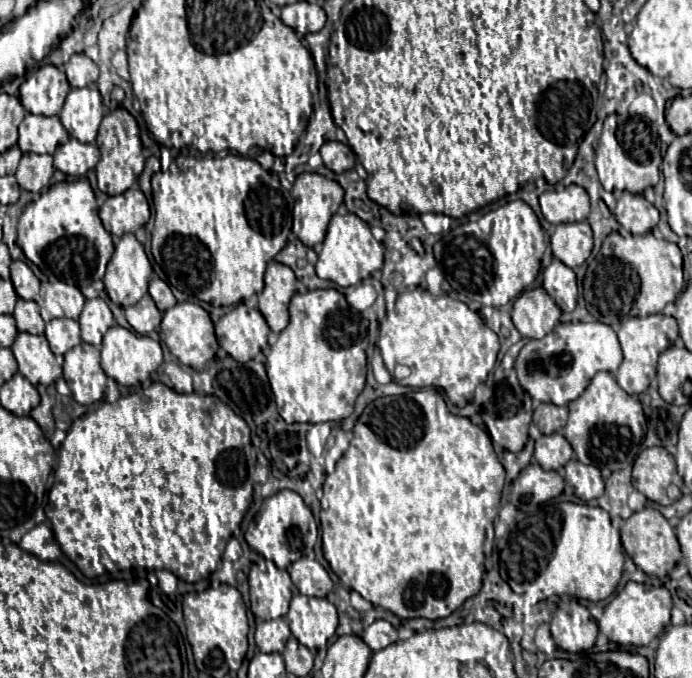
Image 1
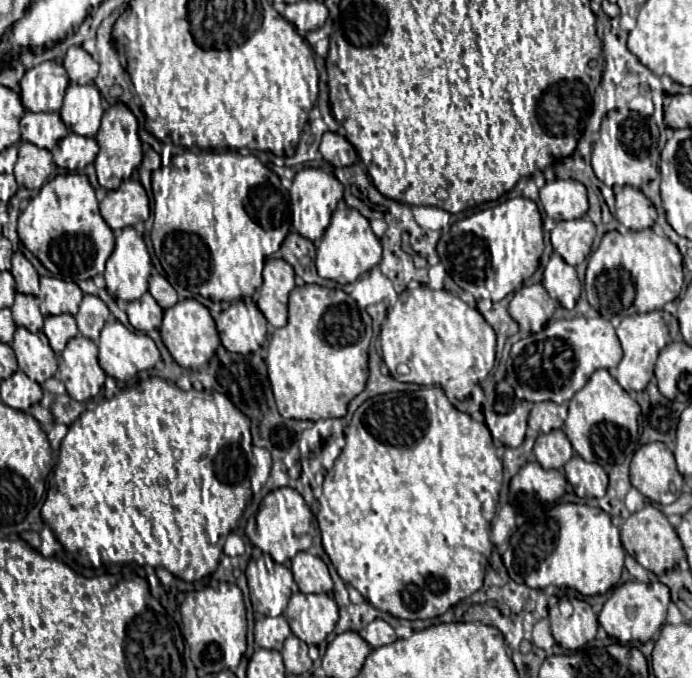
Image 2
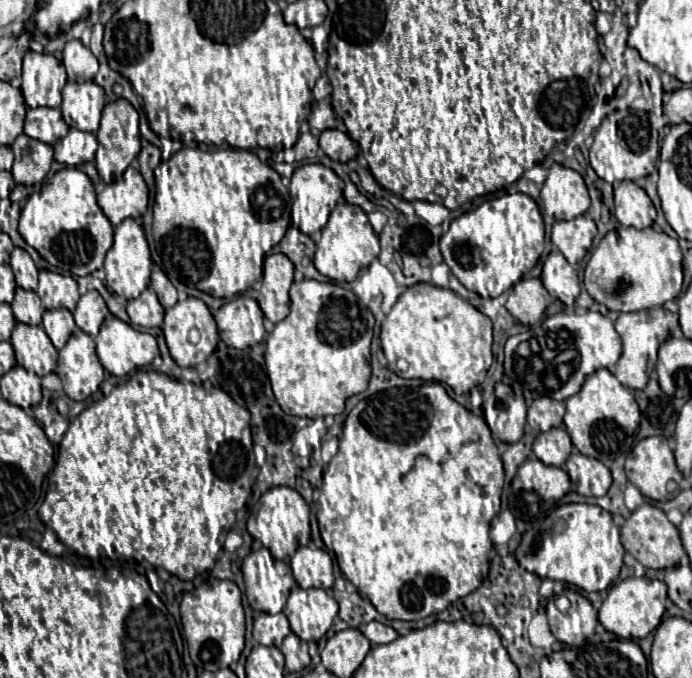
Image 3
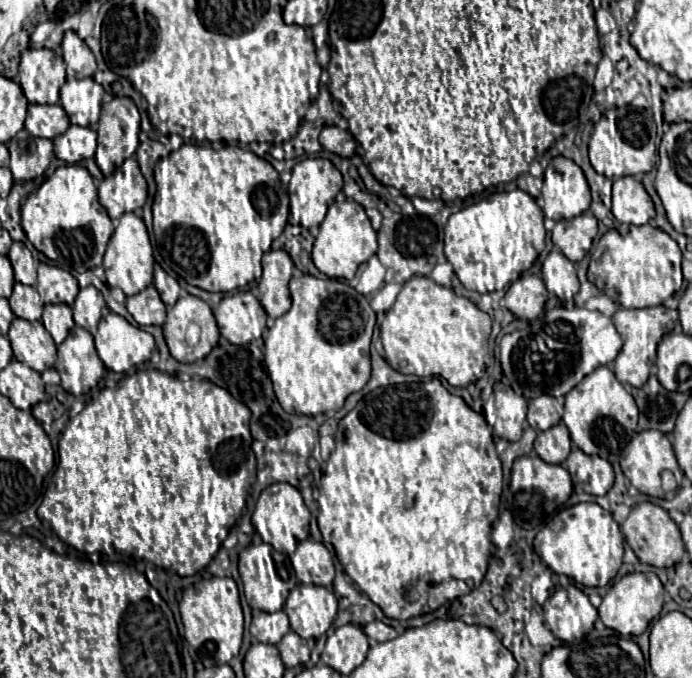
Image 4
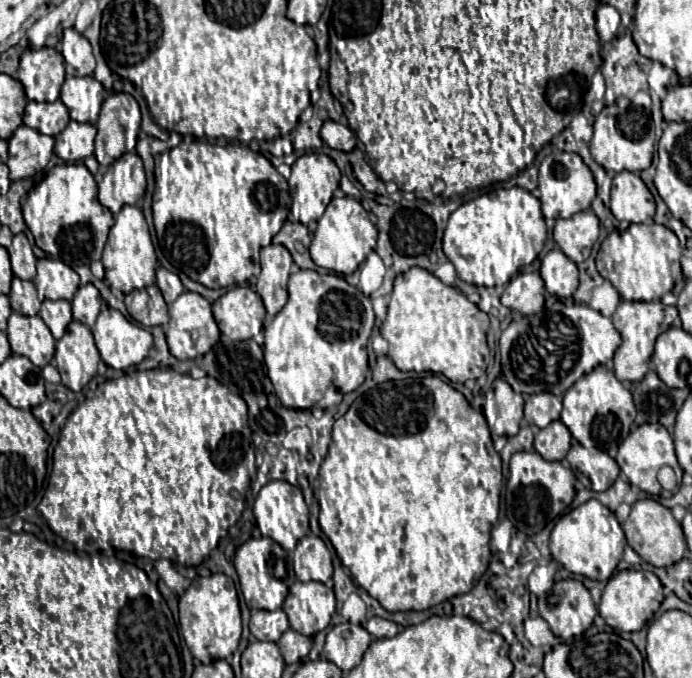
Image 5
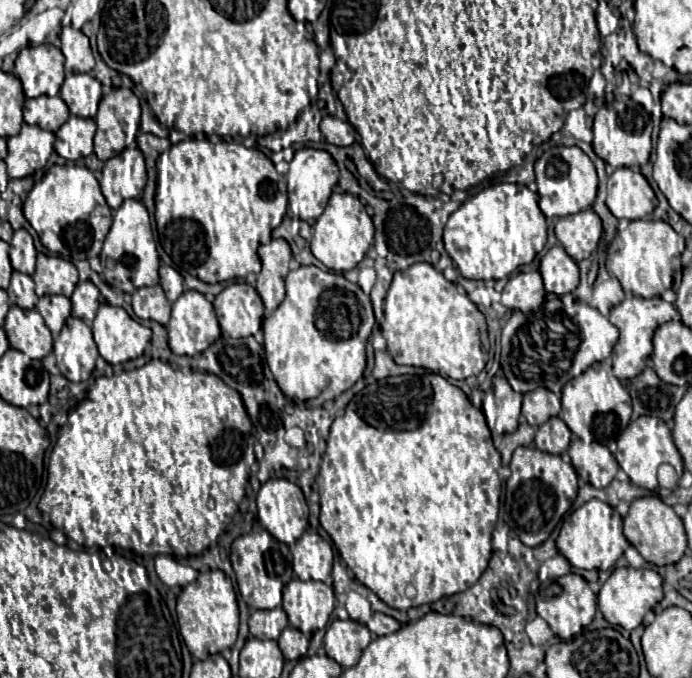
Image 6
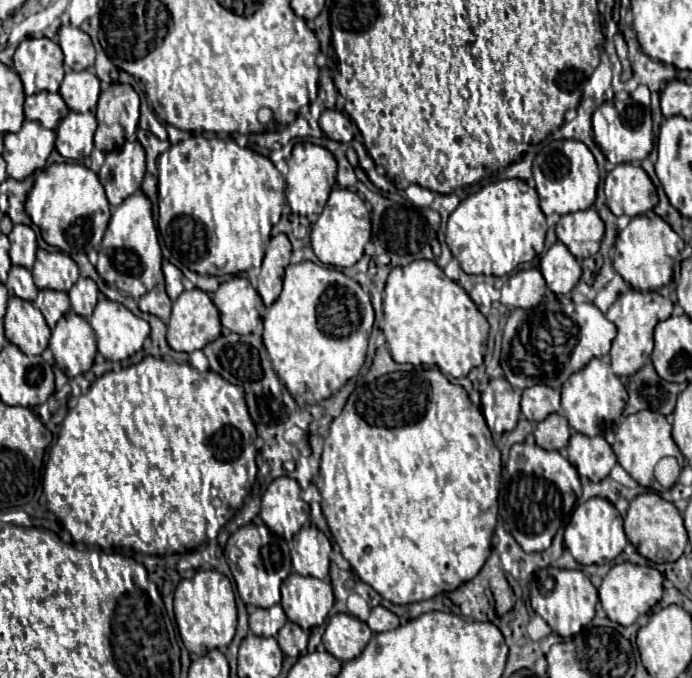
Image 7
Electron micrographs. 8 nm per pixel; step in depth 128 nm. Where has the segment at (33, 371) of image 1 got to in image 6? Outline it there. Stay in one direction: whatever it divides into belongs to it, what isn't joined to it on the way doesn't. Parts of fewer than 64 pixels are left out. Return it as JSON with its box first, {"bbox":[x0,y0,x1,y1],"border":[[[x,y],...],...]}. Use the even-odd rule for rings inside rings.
{"bbox":[4,306,52,360],"border":[[[12,306],[6,316],[4,330],[10,346],[32,356],[32,360],[42,360],[52,352],[52,334],[36,310]]]}

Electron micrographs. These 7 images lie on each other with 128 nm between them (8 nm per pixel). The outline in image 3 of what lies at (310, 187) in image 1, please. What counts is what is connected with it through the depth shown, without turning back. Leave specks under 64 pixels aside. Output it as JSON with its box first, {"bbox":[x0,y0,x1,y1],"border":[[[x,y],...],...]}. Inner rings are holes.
{"bbox":[289,164,344,236],"border":[[[322,164],[298,166],[292,174],[289,184],[292,226],[302,230],[308,236],[312,236],[314,232],[320,232],[326,226],[328,216],[330,216],[332,208],[336,206],[338,198],[342,196],[342,190],[344,190],[344,182],[330,168],[326,168]]]}

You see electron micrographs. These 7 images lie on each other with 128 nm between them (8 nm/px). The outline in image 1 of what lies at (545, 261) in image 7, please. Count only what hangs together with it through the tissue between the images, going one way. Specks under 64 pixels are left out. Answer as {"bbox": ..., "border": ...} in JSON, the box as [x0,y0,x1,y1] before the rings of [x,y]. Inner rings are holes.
{"bbox":[544,258,578,312],"border":[[[556,258],[544,270],[544,290],[552,296],[552,300],[556,300],[562,312],[572,312],[576,308],[578,298],[576,274],[572,272],[572,268],[568,268]]]}

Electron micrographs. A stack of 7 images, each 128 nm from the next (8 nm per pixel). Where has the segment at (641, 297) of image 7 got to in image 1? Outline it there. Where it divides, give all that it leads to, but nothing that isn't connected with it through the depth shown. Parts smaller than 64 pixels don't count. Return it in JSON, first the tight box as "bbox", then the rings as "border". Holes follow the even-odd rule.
{"bbox":[614,314,666,394],"border":[[[654,314],[654,316],[646,316],[646,318],[630,318],[618,330],[618,340],[620,340],[620,346],[624,352],[624,362],[614,372],[614,378],[620,384],[620,388],[626,390],[628,394],[644,392],[648,388],[650,380],[656,376],[656,362],[658,362],[658,356],[664,350],[664,342],[666,342],[664,334],[658,328],[660,320],[662,320],[662,314]]]}

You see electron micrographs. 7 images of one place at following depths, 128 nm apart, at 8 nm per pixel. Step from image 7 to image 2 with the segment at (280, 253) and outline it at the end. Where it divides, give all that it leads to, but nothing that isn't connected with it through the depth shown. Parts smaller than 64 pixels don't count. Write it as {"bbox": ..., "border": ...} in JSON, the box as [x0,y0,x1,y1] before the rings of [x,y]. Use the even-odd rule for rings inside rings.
{"bbox":[258,258,294,328],"border":[[[278,258],[266,260],[258,308],[274,328],[282,328],[288,322],[288,294],[294,286],[294,270],[288,262]]]}

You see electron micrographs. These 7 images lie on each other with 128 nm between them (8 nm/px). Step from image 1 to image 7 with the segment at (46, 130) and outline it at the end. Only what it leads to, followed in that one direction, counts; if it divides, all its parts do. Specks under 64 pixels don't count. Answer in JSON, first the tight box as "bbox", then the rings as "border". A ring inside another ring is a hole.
{"bbox":[24,92,68,130],"border":[[[38,92],[34,96],[28,96],[24,102],[24,114],[26,120],[36,120],[48,130],[56,130],[60,120],[68,114],[68,106],[62,100],[60,94],[50,92]]]}

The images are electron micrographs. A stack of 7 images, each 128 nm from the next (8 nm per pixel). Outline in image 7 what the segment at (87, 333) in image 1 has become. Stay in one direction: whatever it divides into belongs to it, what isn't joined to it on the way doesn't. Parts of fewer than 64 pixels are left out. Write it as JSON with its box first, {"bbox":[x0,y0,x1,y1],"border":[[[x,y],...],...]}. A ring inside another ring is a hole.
{"bbox":[68,278,98,318],"border":[[[80,278],[68,292],[72,310],[82,318],[90,318],[98,302],[98,286],[90,278]]]}

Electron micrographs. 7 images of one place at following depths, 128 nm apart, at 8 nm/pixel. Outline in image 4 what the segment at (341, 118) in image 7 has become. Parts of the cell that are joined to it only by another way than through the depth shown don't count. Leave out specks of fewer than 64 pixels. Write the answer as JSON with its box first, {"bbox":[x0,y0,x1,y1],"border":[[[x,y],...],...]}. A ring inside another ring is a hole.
{"bbox":[320,126,356,158],"border":[[[326,126],[326,128],[322,128],[322,132],[320,132],[320,144],[322,144],[324,150],[334,152],[340,158],[352,158],[354,152],[356,152],[356,140],[354,140],[354,136],[348,130],[340,130],[338,126]]]}

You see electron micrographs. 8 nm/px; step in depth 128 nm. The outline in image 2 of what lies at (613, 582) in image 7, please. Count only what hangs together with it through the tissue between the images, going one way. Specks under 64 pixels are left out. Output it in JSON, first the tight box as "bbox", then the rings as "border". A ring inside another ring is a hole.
{"bbox":[598,582,670,644],"border":[[[626,582],[620,588],[614,588],[612,596],[606,600],[602,612],[598,614],[600,626],[608,632],[608,636],[616,638],[620,644],[628,642],[648,642],[666,622],[666,612],[670,604],[670,590],[660,584],[642,584],[642,582]]]}

